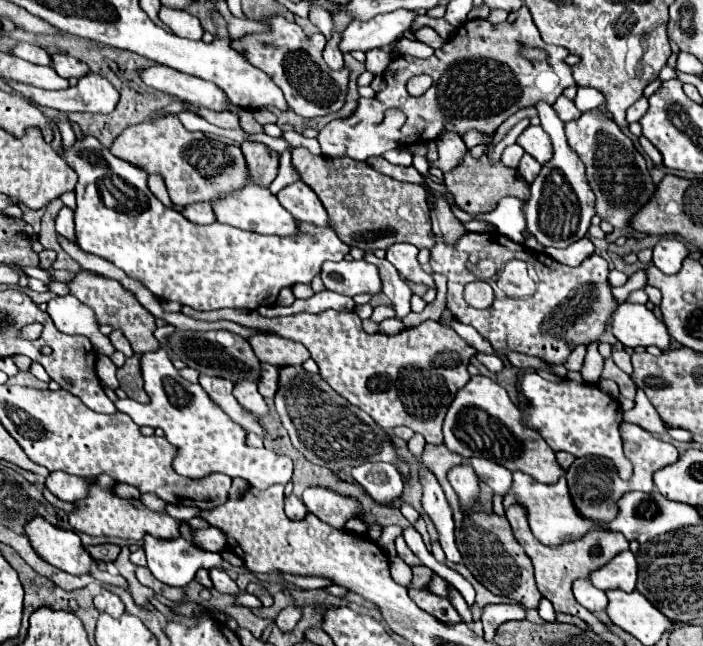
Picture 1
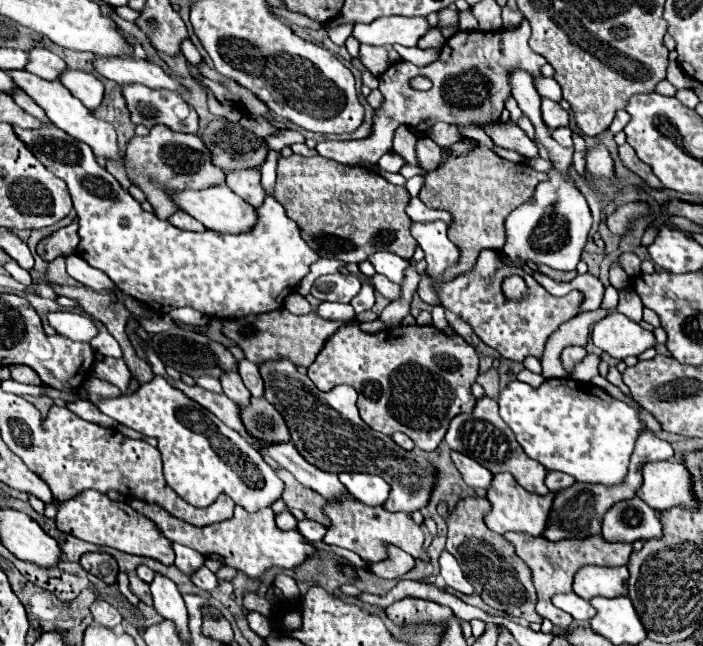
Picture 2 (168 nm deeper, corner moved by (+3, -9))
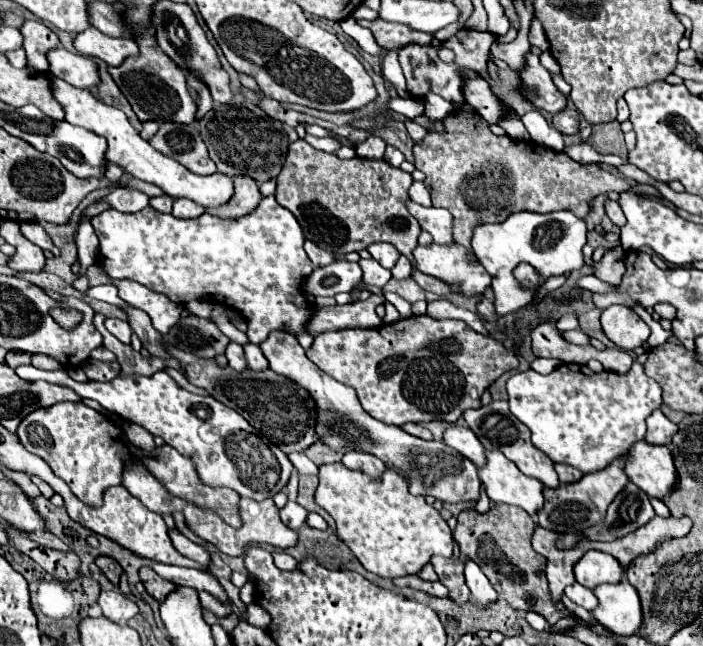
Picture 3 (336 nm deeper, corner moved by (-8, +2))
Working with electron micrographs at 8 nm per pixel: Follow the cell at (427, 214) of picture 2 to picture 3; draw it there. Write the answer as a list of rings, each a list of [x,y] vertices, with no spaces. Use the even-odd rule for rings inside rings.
[[[414,181],[412,183],[412,187],[410,187],[410,199],[416,201],[416,203],[420,203],[420,205],[432,205],[430,193],[428,193],[426,185],[420,183],[420,181]]]

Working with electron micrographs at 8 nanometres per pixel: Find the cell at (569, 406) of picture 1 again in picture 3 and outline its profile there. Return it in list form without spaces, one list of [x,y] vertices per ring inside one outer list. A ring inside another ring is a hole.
[[[564,363],[564,365],[558,365],[550,375],[540,375],[540,373],[532,371],[532,369],[528,369],[528,371],[524,371],[524,373],[512,375],[512,377],[508,379],[508,383],[506,383],[506,389],[508,389],[510,411],[512,411],[512,413],[514,413],[514,415],[516,415],[516,417],[532,431],[532,443],[534,443],[538,449],[542,449],[554,463],[566,463],[566,465],[572,465],[572,467],[580,469],[582,473],[602,471],[602,469],[606,469],[614,459],[618,459],[618,457],[622,457],[624,453],[628,453],[630,447],[632,447],[636,441],[644,439],[644,433],[646,433],[646,417],[662,405],[662,397],[660,397],[660,395],[662,395],[662,389],[660,389],[660,385],[658,385],[654,379],[646,377],[644,367],[642,367],[640,363],[634,363],[634,365],[632,365],[632,371],[626,373],[626,375],[608,373],[608,371],[594,373],[594,371],[590,371],[586,365],[566,365],[566,363]]]

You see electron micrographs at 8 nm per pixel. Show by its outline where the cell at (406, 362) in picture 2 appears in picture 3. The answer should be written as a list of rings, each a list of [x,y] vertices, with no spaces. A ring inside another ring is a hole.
[[[428,315],[400,319],[396,323],[380,325],[376,329],[342,329],[342,331],[320,333],[320,337],[314,339],[314,345],[308,351],[308,357],[326,375],[356,389],[358,401],[362,403],[364,411],[368,411],[374,419],[390,423],[390,425],[398,425],[398,427],[408,421],[426,423],[434,419],[456,423],[466,409],[482,405],[480,397],[484,389],[490,387],[490,383],[494,383],[504,371],[518,367],[518,359],[514,351],[508,351],[502,343],[494,341],[492,337],[476,333],[464,321],[452,321],[452,319],[440,321]],[[434,353],[440,353],[440,355],[434,355]],[[438,357],[442,359],[446,357],[446,361],[440,363]]]

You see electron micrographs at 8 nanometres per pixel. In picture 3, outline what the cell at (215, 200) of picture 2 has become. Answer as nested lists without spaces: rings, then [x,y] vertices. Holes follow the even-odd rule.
[[[48,73],[48,83],[50,83],[54,99],[62,105],[62,109],[66,113],[66,121],[72,123],[72,125],[80,125],[88,131],[94,131],[96,135],[102,135],[108,141],[108,153],[106,153],[108,161],[118,163],[132,177],[154,183],[164,193],[176,197],[176,199],[186,197],[186,199],[190,199],[190,201],[194,201],[202,207],[222,207],[234,197],[234,181],[232,181],[230,175],[214,173],[214,175],[202,177],[202,175],[188,171],[184,165],[180,165],[178,161],[156,151],[146,139],[142,139],[140,133],[130,125],[130,121],[126,119],[126,115],[120,109],[106,105],[104,101],[96,99],[90,91],[78,89],[78,87],[62,81],[60,77],[56,77],[52,73]]]

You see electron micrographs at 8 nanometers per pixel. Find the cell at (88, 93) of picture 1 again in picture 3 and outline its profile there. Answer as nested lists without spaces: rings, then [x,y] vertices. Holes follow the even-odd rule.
[[[58,47],[48,53],[48,61],[52,73],[56,73],[60,79],[78,88],[90,89],[100,85],[98,65],[90,58],[78,53],[70,53],[64,47]]]

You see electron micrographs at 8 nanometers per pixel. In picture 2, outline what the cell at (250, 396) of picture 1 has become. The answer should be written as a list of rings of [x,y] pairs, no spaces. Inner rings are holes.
[[[225,372],[225,376],[221,376],[221,386],[223,386],[223,394],[229,396],[233,402],[249,404],[251,394],[245,388],[239,372]]]

